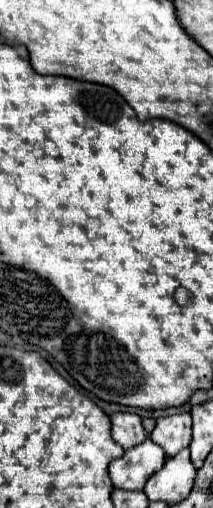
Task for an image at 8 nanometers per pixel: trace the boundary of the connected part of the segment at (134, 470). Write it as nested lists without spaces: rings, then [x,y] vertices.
[[[144,439],[140,445],[134,445],[130,449],[124,451],[124,455],[120,459],[114,459],[110,463],[110,479],[112,479],[112,485],[114,487],[120,487],[120,489],[144,489],[144,483],[146,479],[156,473],[162,463],[166,461],[166,453],[162,451],[162,447],[158,447],[152,439]]]

